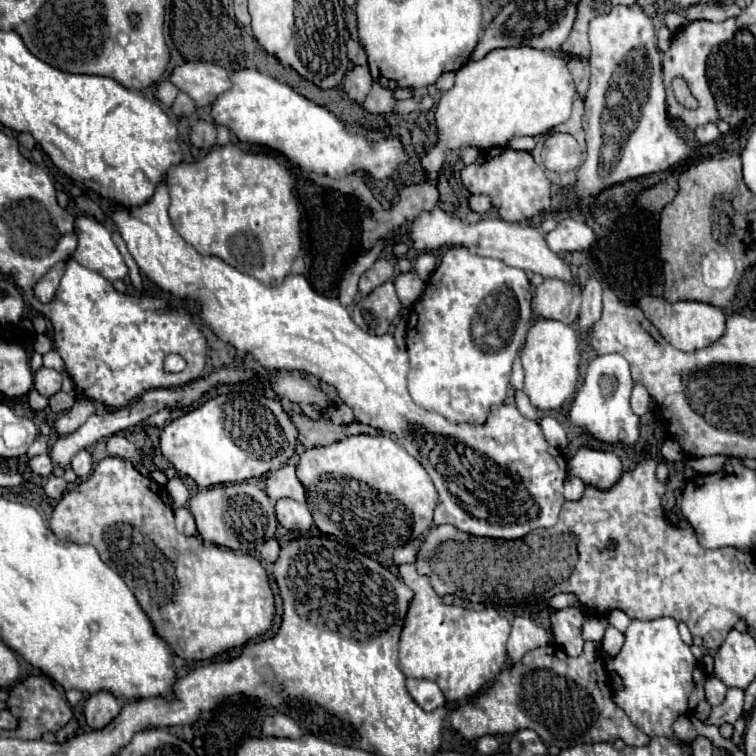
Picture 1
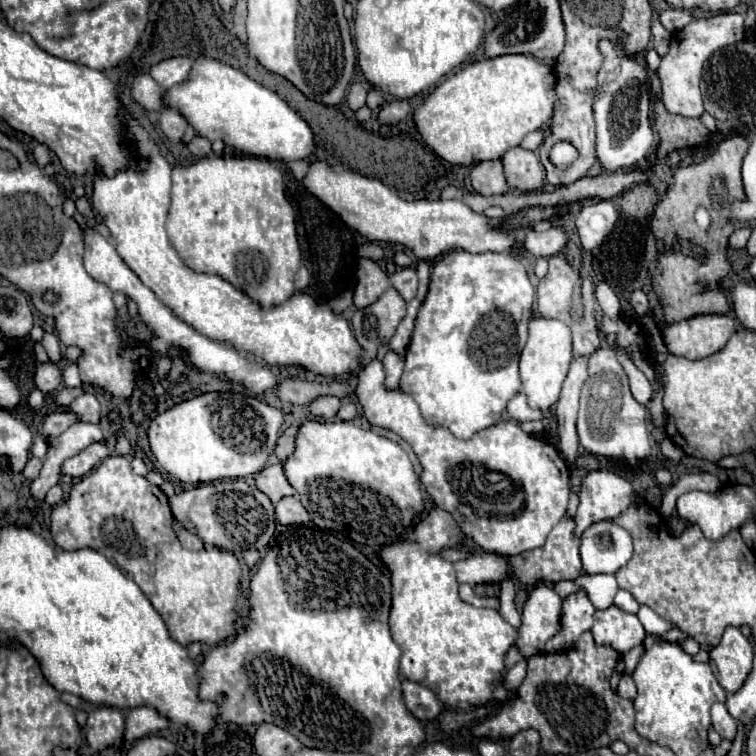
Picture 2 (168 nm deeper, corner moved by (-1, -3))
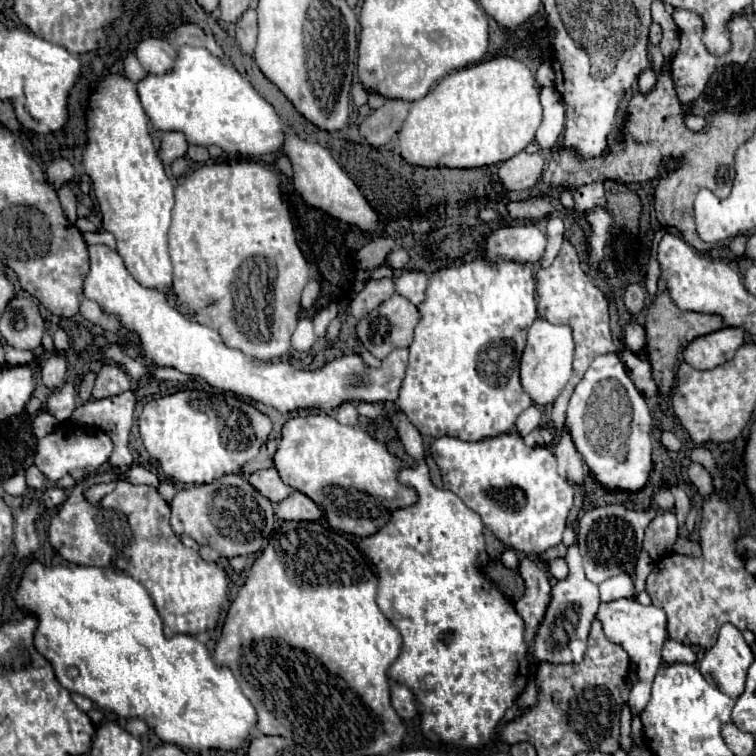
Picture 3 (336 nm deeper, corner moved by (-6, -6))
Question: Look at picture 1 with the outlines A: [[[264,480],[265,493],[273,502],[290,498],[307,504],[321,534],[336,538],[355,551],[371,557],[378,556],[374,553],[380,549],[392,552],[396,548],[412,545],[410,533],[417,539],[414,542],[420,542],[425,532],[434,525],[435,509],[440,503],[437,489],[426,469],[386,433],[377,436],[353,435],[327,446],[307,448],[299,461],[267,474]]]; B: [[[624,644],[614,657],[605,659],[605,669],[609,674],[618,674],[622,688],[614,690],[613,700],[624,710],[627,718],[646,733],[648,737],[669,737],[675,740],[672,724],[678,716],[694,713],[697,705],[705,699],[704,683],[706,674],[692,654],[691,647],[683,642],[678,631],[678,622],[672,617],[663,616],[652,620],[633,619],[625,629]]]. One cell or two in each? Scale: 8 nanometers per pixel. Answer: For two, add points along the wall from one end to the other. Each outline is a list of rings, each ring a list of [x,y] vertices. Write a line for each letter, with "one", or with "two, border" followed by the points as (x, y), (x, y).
A: two, border (296, 463), (296, 474), (305, 489), (307, 503)
B: one

